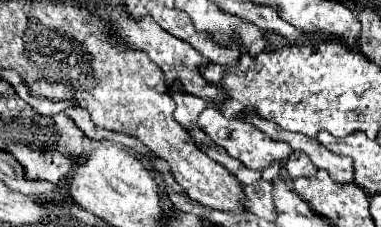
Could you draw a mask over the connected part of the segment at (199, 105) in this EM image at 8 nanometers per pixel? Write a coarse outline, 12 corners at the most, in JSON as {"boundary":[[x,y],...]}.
{"boundary":[[188,93],[174,95],[174,119],[192,131],[208,103]]}

